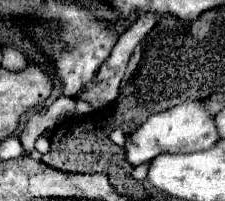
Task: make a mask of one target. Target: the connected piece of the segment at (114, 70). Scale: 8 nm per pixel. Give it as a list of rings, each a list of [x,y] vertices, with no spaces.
[[[144,16],[140,20],[136,20],[116,42],[116,46],[112,48],[112,54],[108,56],[108,60],[98,68],[94,80],[90,84],[84,86],[84,90],[80,94],[74,96],[74,100],[84,100],[88,102],[94,110],[98,110],[100,106],[110,104],[112,100],[116,100],[118,96],[118,86],[120,80],[124,76],[124,70],[128,66],[128,58],[132,54],[132,50],[142,42],[142,38],[146,36],[146,32],[152,30],[152,26],[156,24],[156,18],[152,16]]]

